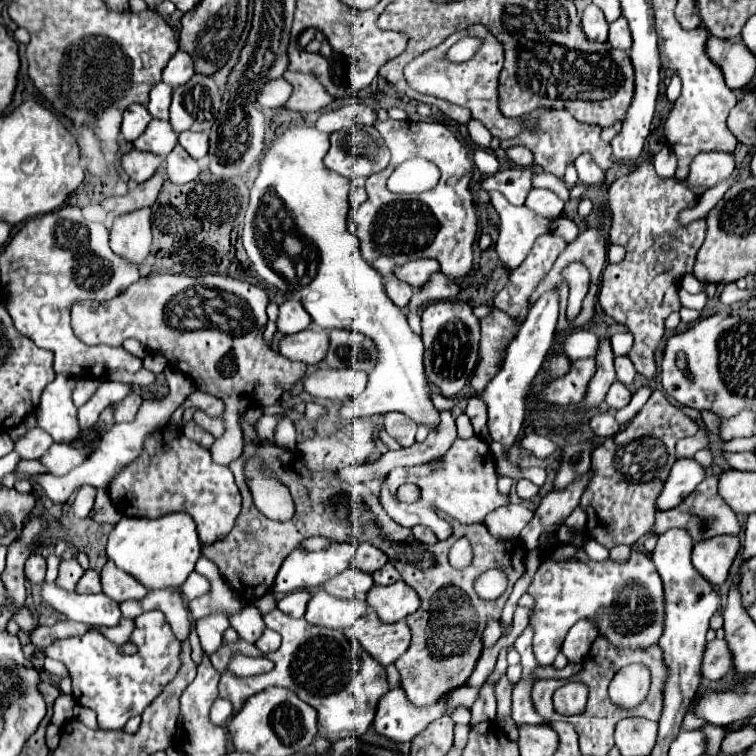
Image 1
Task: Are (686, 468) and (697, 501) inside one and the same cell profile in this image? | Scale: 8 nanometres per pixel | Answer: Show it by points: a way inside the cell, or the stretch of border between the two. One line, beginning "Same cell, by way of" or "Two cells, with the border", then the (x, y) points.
Two cells, with the border (657, 511), (668, 511), (679, 506), (682, 500), (692, 494), (696, 486), (701, 484), (707, 476)

